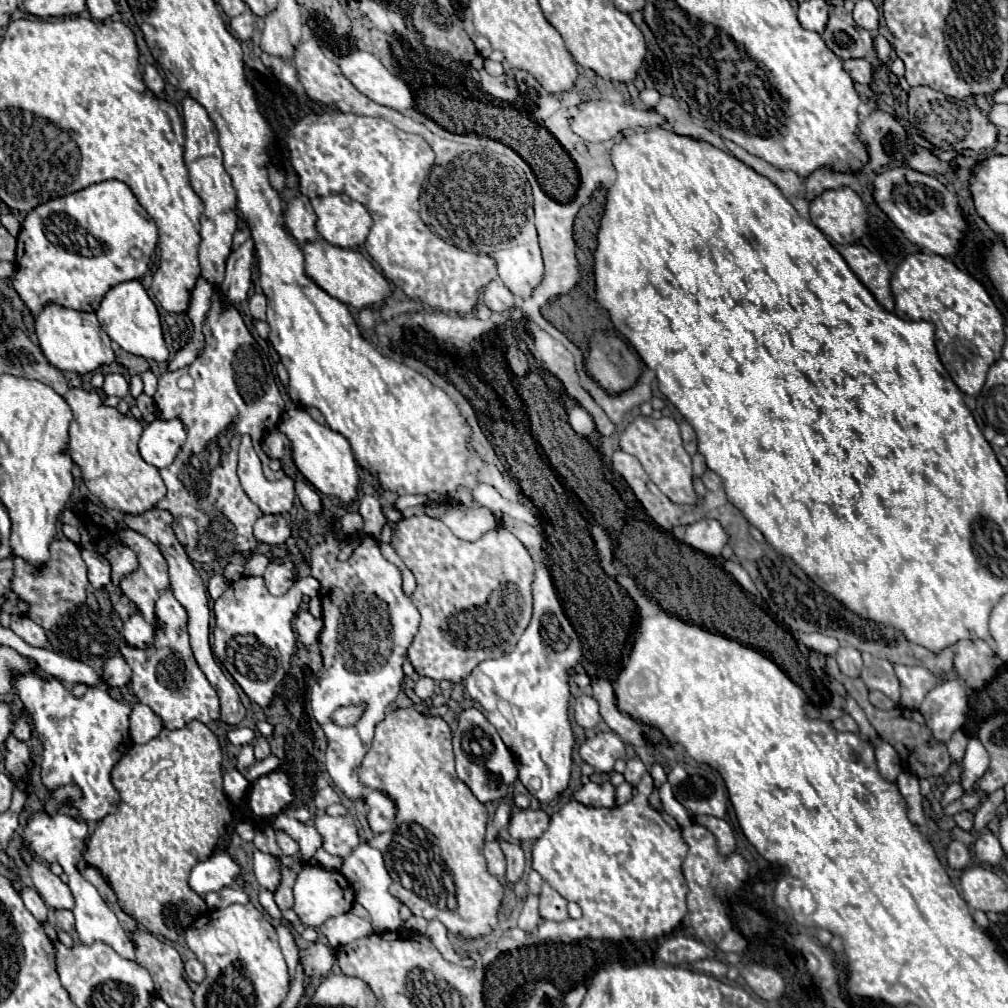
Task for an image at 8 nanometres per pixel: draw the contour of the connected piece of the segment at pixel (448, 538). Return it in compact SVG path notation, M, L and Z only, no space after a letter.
M421 515L395 523L391 547L417 579L417 589L411 597L421 613L421 625L407 649L407 659L421 677L429 677L437 683L461 683L481 661L499 659L515 649L519 637L531 621L531 581L535 569L531 555L517 541L517 537L505 533L503 529L493 529L479 541L469 543L455 537L443 521Z

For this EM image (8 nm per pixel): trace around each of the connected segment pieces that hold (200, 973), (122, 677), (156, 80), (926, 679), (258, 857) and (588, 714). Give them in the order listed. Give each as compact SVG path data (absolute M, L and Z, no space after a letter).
M189 959L185 963L185 973L187 973L187 979L193 981L193 983L201 983L203 977L205 977L205 969L197 959Z
M111 657L105 661L101 679L109 687L125 687L129 683L129 677L131 677L131 669L129 665L125 665L122 657Z
M147 65L147 67L145 67L145 71L143 71L143 81L145 81L147 89L149 89L153 95L157 95L157 97L159 97L159 95L163 93L165 83L163 83L161 75L157 73L157 69L155 69L153 65Z
M895 665L895 673L901 683L901 705L907 709L919 709L925 693L939 681L921 665Z
M255 851L253 861L255 861L255 877L257 877L259 885L269 891L275 891L279 885L279 879L281 879L279 861L273 855L267 855L261 851Z
M589 695L577 697L575 699L575 721L583 729L593 729L601 721L599 703L593 697L589 697Z

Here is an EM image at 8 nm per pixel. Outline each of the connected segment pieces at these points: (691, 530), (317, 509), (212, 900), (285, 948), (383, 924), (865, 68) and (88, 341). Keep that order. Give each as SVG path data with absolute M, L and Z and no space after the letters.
M701 519L701 521L687 527L685 543L697 551L719 557L721 549L727 543L727 533L723 531L723 527L715 519Z
M295 481L295 493L301 499L301 505L305 507L305 511L309 511L311 515L321 515L323 503L311 485L307 485L305 481Z
M225 887L225 889L217 891L217 893L207 893L205 903L207 903L209 909L223 909L223 907L233 905L233 903L247 903L247 895L243 891Z
M277 925L277 935L279 935L281 951L283 951L285 961L287 961L287 967L289 967L289 979L291 979L291 983L293 983L293 979L295 979L295 969L297 969L297 963L299 963L295 935L293 935L293 931L291 931L287 925Z
M367 841L359 843L343 861L341 865L341 873L345 875L345 879L349 881L349 885L353 887L355 891L355 901L361 903L367 911L369 911L369 917L371 917L371 925L377 933L383 933L383 931L397 931L403 927L403 919L399 917L399 907L401 903L387 891L389 885L391 885L391 877L385 869L385 863L383 863L383 857L381 857L381 851L377 851L375 847L371 847Z
M845 59L845 71L861 85L873 85L873 65L867 59Z
M55 301L47 303L41 313L35 317L35 333L39 339L39 345L49 359L49 363L63 373L91 373L101 365L107 365L115 361L111 339L101 329L95 313L83 313L67 309Z

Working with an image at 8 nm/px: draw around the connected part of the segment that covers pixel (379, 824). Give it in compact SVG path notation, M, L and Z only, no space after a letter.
M367 789L365 791L365 803L369 805L369 815L367 821L371 825L373 833L383 833L389 831L393 827L395 815L397 815L397 807L395 803L381 791L375 789Z

